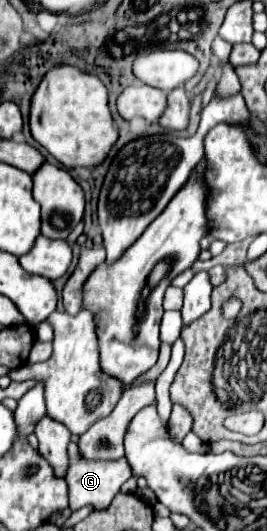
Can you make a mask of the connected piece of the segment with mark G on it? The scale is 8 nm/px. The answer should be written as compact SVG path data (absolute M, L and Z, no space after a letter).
M76 443L68 445L68 455L70 455L70 469L68 469L66 481L68 481L68 507L70 507L70 511L82 509L86 505L90 505L92 511L108 509L108 503L112 503L112 497L116 497L120 487L132 477L130 465L126 463L124 457L118 461L84 461L78 455Z

